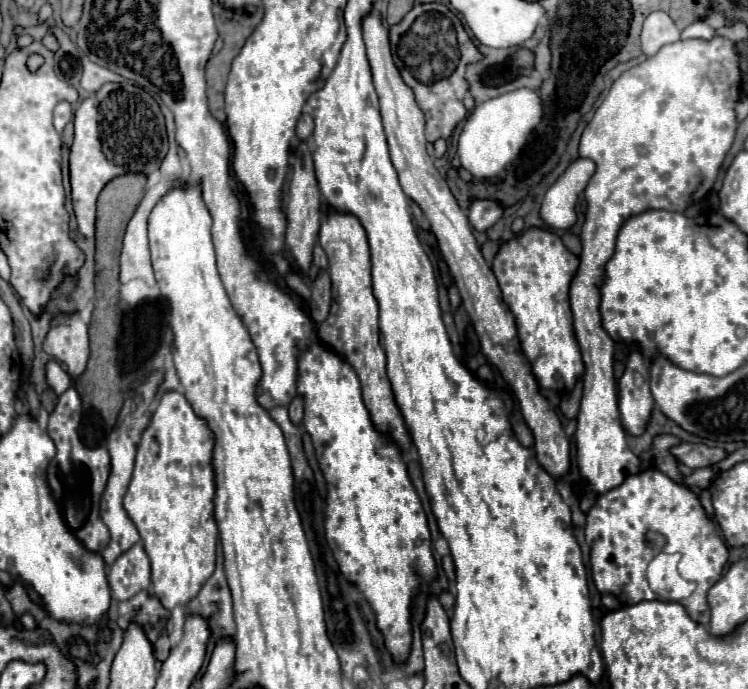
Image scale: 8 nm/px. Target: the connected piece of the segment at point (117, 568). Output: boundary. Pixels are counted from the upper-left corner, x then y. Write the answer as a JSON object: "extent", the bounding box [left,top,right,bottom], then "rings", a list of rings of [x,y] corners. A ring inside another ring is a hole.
{"extent":[108,542,150,600],"rings":[[[136,542],[128,552],[118,556],[108,568],[108,582],[116,600],[128,600],[140,590],[150,588],[150,560],[142,542]]]}

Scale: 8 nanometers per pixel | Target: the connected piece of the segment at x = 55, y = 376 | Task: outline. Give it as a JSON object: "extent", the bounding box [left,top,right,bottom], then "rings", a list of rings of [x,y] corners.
{"extent":[46,362,72,394],"rings":[[[50,362],[48,364],[46,378],[48,378],[48,384],[54,388],[56,394],[62,394],[62,392],[66,392],[72,386],[72,378],[60,368],[58,362]]]}

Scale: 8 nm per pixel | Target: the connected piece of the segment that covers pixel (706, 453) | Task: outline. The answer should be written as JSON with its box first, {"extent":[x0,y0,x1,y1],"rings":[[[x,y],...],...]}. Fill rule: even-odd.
{"extent":[670,444,726,468],"rings":[[[680,444],[680,446],[672,446],[670,452],[678,462],[686,464],[688,468],[712,466],[722,458],[726,458],[726,452],[722,448],[708,448],[704,444]]]}

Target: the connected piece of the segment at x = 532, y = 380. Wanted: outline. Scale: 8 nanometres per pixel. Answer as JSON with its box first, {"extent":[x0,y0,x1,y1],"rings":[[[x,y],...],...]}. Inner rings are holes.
{"extent":[364,10,570,476],"rings":[[[378,10],[364,18],[364,42],[366,42],[368,60],[372,66],[374,86],[376,86],[378,98],[380,98],[380,112],[382,112],[382,122],[384,122],[384,130],[386,130],[388,146],[390,146],[392,164],[398,172],[400,184],[402,184],[404,192],[422,208],[424,216],[430,220],[432,232],[438,240],[438,248],[452,272],[452,278],[454,278],[458,292],[462,296],[462,304],[464,304],[466,312],[470,314],[474,330],[480,338],[482,352],[490,360],[490,364],[494,364],[500,370],[500,376],[510,386],[514,398],[518,400],[520,412],[522,412],[528,428],[534,434],[534,450],[536,450],[538,462],[552,476],[562,476],[570,468],[570,440],[566,438],[556,412],[550,408],[548,400],[540,394],[532,366],[526,360],[526,356],[522,354],[520,340],[516,334],[514,316],[502,300],[496,276],[494,276],[492,268],[486,264],[486,260],[474,240],[468,218],[460,210],[446,180],[434,168],[432,158],[426,152],[424,114],[418,108],[412,90],[404,84],[398,68],[394,66],[392,54],[390,54],[390,44],[388,44],[388,30],[382,26]]]}

